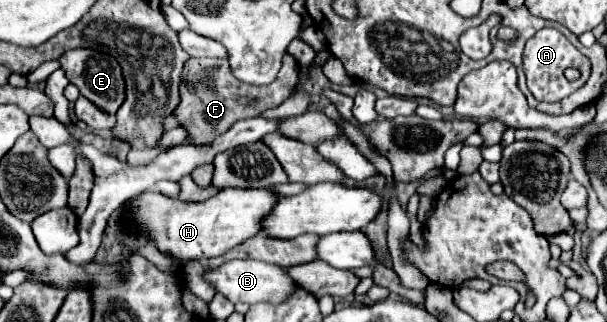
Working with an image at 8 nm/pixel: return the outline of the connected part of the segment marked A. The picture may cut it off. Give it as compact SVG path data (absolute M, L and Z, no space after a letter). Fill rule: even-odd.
M542 28L526 42L526 48L522 54L522 66L526 74L526 86L532 92L532 96L538 98L538 102L558 102L570 96L580 86L584 86L586 80L590 78L590 60L582 52L578 52L556 28ZM568 66L580 68L582 76L576 82L566 80L564 70Z

